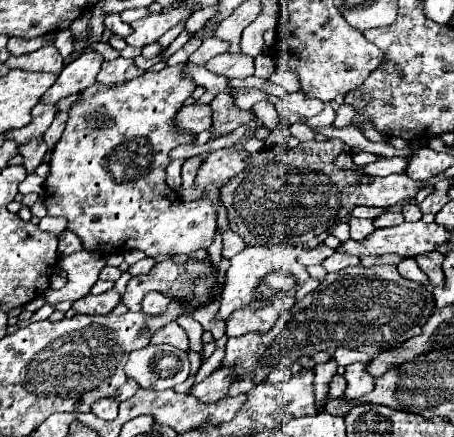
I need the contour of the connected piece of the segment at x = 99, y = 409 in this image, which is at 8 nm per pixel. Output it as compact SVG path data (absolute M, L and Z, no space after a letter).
M106 397L102 401L96 401L92 405L92 413L100 419L106 419L106 421L112 421L116 415L118 415L118 401L114 401L112 397Z

